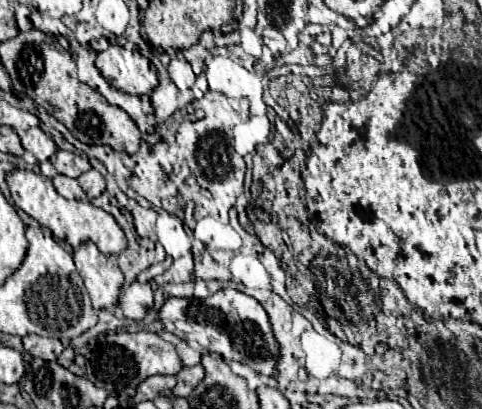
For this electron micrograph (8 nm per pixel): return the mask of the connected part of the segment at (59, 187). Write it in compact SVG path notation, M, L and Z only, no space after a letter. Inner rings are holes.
M57 174L51 182L53 182L55 190L57 190L63 198L75 198L75 200L83 200L83 198L85 198L85 192L81 190L81 186L79 186L79 182L77 182L75 178Z

